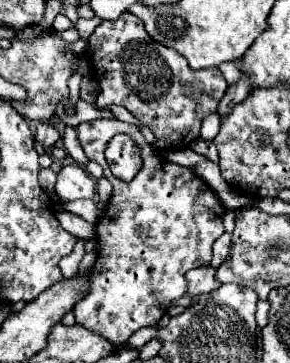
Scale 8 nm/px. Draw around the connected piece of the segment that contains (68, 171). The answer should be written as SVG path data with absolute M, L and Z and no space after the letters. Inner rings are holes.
M64 165L56 175L56 193L64 201L92 199L96 193L96 181L80 165Z

